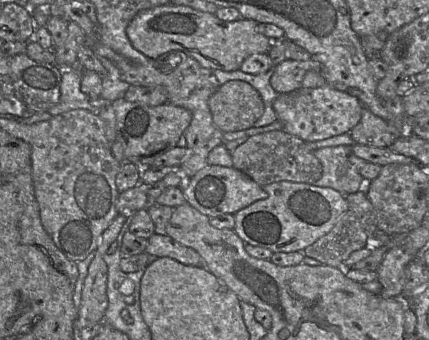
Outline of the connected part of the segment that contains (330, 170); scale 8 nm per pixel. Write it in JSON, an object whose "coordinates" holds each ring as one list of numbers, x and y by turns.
{"coordinates":[[341,145,315,150,314,155,322,165,322,176,313,185,334,189,345,196,357,191,364,192,364,187,369,180,365,180,359,172,367,161,355,156,351,149,351,146]]}

